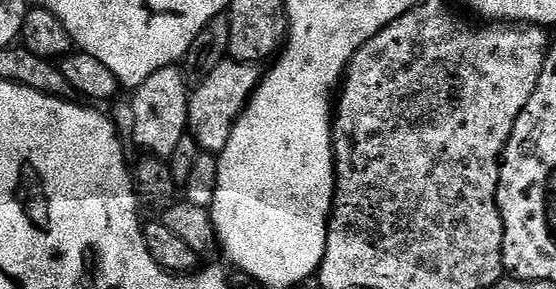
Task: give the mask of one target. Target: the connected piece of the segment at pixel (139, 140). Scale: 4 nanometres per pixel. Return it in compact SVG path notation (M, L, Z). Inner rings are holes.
M179 67L163 68L146 82L142 82L131 93L132 116L136 121L132 124L132 132L136 135L136 144L145 148L145 153L161 158L171 158L174 154L174 146L182 142L182 138L188 132L188 101L190 99L190 84L180 73Z

